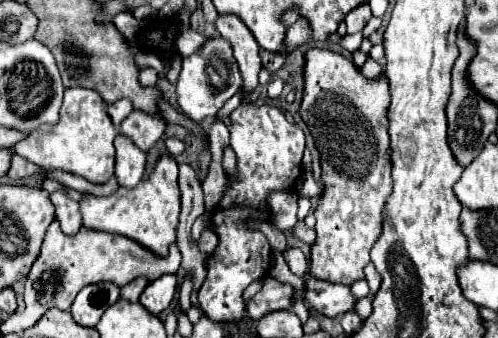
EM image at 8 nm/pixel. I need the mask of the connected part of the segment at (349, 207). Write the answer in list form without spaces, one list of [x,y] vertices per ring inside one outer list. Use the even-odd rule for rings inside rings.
[[[312,48],[304,54],[304,94],[300,116],[310,128],[322,162],[322,186],[324,192],[318,198],[314,210],[318,238],[312,244],[310,270],[316,278],[334,284],[352,284],[364,278],[364,266],[370,262],[370,248],[380,238],[382,212],[388,196],[392,194],[392,160],[390,160],[390,138],[388,138],[388,102],[390,86],[384,72],[370,80],[362,70],[346,56],[328,48]]]

